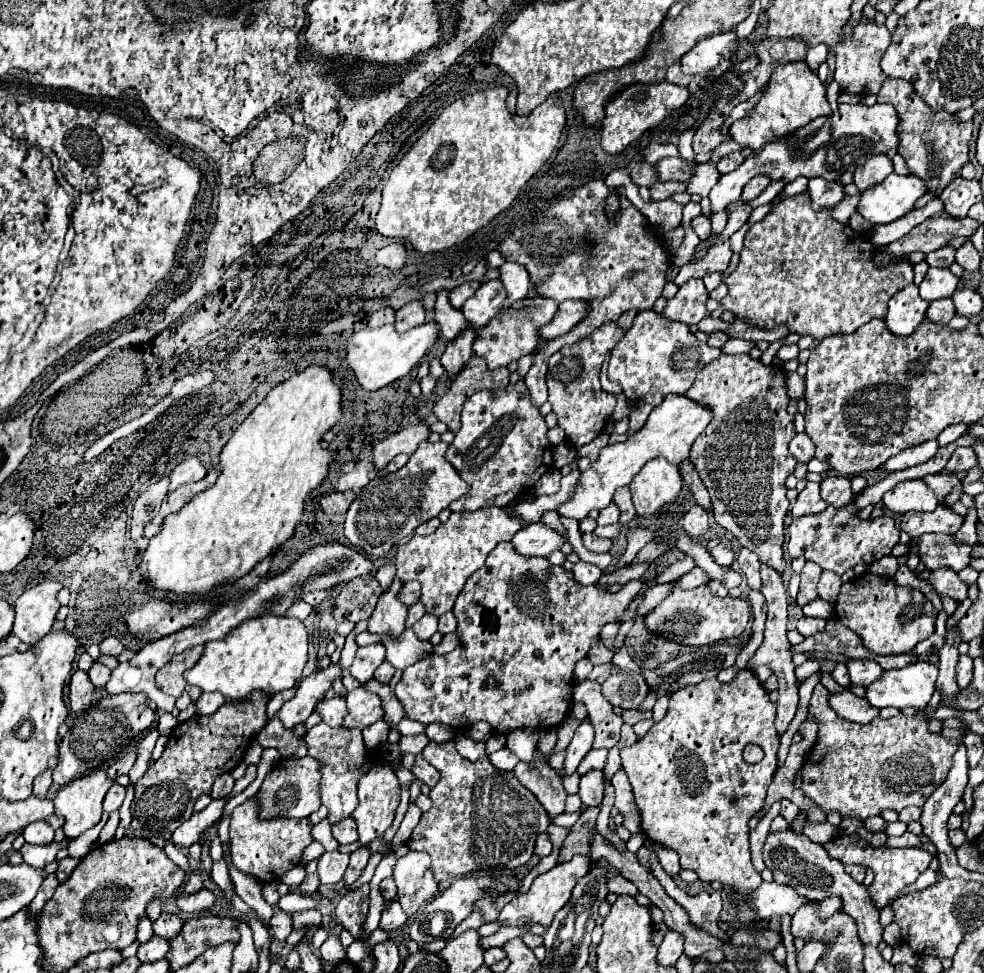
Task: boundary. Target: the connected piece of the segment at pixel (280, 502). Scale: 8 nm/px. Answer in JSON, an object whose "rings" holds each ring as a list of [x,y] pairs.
{"rings":[[[310,366],[306,368],[304,372],[292,376],[290,380],[278,384],[268,396],[266,400],[256,406],[252,410],[252,414],[234,430],[234,434],[230,436],[230,440],[226,442],[226,446],[222,448],[222,454],[220,454],[220,466],[222,466],[222,474],[220,478],[216,480],[214,486],[210,486],[208,490],[196,494],[180,512],[176,514],[170,514],[166,520],[164,520],[164,526],[162,530],[148,542],[148,548],[144,552],[144,558],[140,562],[140,570],[142,570],[142,576],[148,584],[152,584],[154,588],[160,588],[160,590],[170,590],[170,592],[176,592],[176,594],[188,594],[188,596],[206,596],[214,586],[218,584],[230,584],[230,582],[236,582],[238,578],[242,578],[244,574],[248,574],[260,560],[264,560],[268,554],[272,554],[278,546],[282,546],[286,540],[292,538],[294,534],[294,528],[296,524],[300,522],[302,518],[302,512],[304,512],[304,500],[306,496],[316,488],[320,486],[320,482],[326,478],[328,474],[328,462],[332,458],[332,452],[330,450],[324,450],[320,446],[320,438],[326,430],[330,430],[338,420],[340,420],[342,412],[340,412],[340,388],[332,382],[332,374],[324,368],[324,366]]]}

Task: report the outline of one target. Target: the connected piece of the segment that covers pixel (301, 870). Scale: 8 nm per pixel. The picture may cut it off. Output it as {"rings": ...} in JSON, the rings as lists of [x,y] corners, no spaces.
{"rings":[[[301,865],[295,866],[292,870],[286,872],[280,880],[288,886],[298,886],[302,883],[306,876],[305,868]]]}

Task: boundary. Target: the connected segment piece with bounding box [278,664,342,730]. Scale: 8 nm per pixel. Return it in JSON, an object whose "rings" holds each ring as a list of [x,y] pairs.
{"rings":[[[330,664],[322,672],[314,672],[300,682],[294,698],[290,698],[278,712],[278,718],[286,730],[292,730],[294,726],[306,722],[306,718],[314,712],[314,704],[324,698],[326,690],[332,688],[332,680],[340,672],[342,672],[340,666]]]}

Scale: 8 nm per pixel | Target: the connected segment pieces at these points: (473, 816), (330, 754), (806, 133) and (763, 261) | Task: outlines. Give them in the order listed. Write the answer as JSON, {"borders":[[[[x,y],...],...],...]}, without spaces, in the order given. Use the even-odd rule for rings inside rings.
{"borders":[[[[454,740],[442,744],[430,742],[422,755],[440,772],[440,782],[429,793],[432,808],[422,814],[406,846],[430,854],[436,882],[442,884],[470,872],[496,868],[510,874],[528,864],[534,856],[536,834],[546,832],[550,818],[532,792],[518,782],[514,772],[496,770],[488,762],[488,756],[476,762],[462,758],[454,748]],[[446,790],[454,794],[444,794]]],[[[324,722],[316,724],[306,736],[304,742],[308,746],[308,754],[322,762],[322,804],[328,808],[328,822],[336,824],[342,818],[348,818],[354,808],[358,806],[358,796],[356,796],[356,784],[360,776],[364,776],[372,764],[382,760],[382,754],[378,752],[368,752],[364,748],[362,732],[360,730],[346,730],[346,728],[332,728]]],[[[840,104],[838,112],[828,116],[828,126],[830,126],[830,140],[826,144],[820,144],[816,140],[816,124],[808,124],[792,138],[784,138],[784,142],[770,142],[760,150],[760,154],[748,154],[742,166],[738,166],[734,172],[728,172],[720,176],[718,184],[710,192],[710,202],[712,202],[712,212],[724,210],[726,204],[740,200],[742,188],[754,174],[765,174],[771,180],[784,180],[786,184],[794,182],[798,176],[806,178],[824,178],[824,180],[836,180],[844,172],[852,172],[860,162],[864,162],[868,156],[874,154],[890,154],[898,148],[898,134],[896,134],[896,124],[898,116],[894,106],[890,104],[874,104],[874,106],[864,106],[864,104]]],[[[808,192],[780,200],[766,214],[766,218],[756,222],[744,236],[740,264],[724,280],[728,294],[720,300],[720,306],[711,312],[710,317],[717,319],[722,312],[732,312],[738,320],[744,320],[756,328],[776,328],[780,324],[788,324],[790,332],[812,336],[814,340],[822,340],[830,334],[852,334],[858,326],[870,322],[872,318],[884,318],[888,300],[898,290],[912,284],[912,264],[900,262],[876,270],[872,258],[882,250],[872,246],[866,234],[854,232],[848,224],[838,224],[832,220],[830,212],[832,210],[814,212]]]]}

